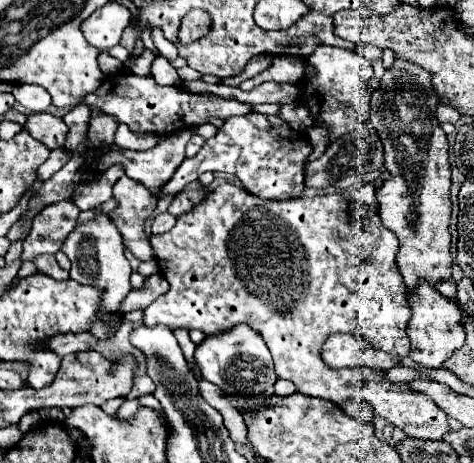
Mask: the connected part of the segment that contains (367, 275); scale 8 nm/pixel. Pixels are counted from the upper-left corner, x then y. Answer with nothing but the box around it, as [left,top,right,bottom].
[143,183,449,441]

